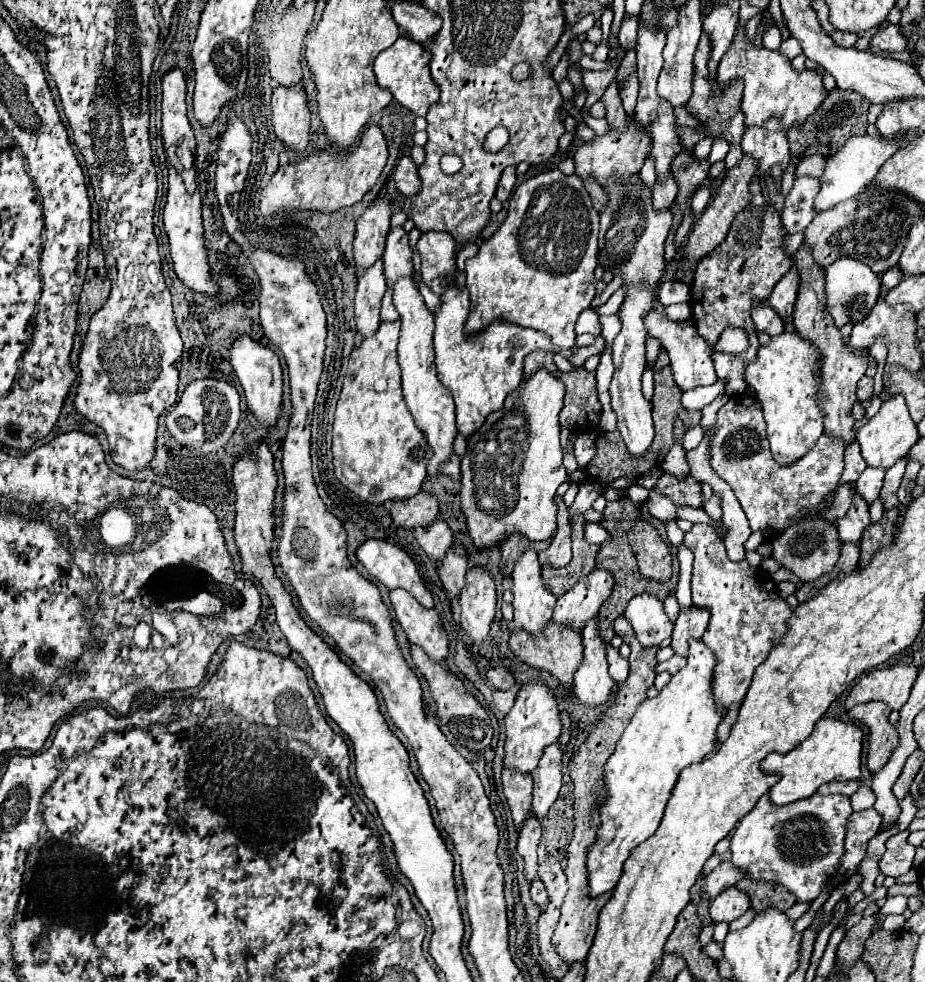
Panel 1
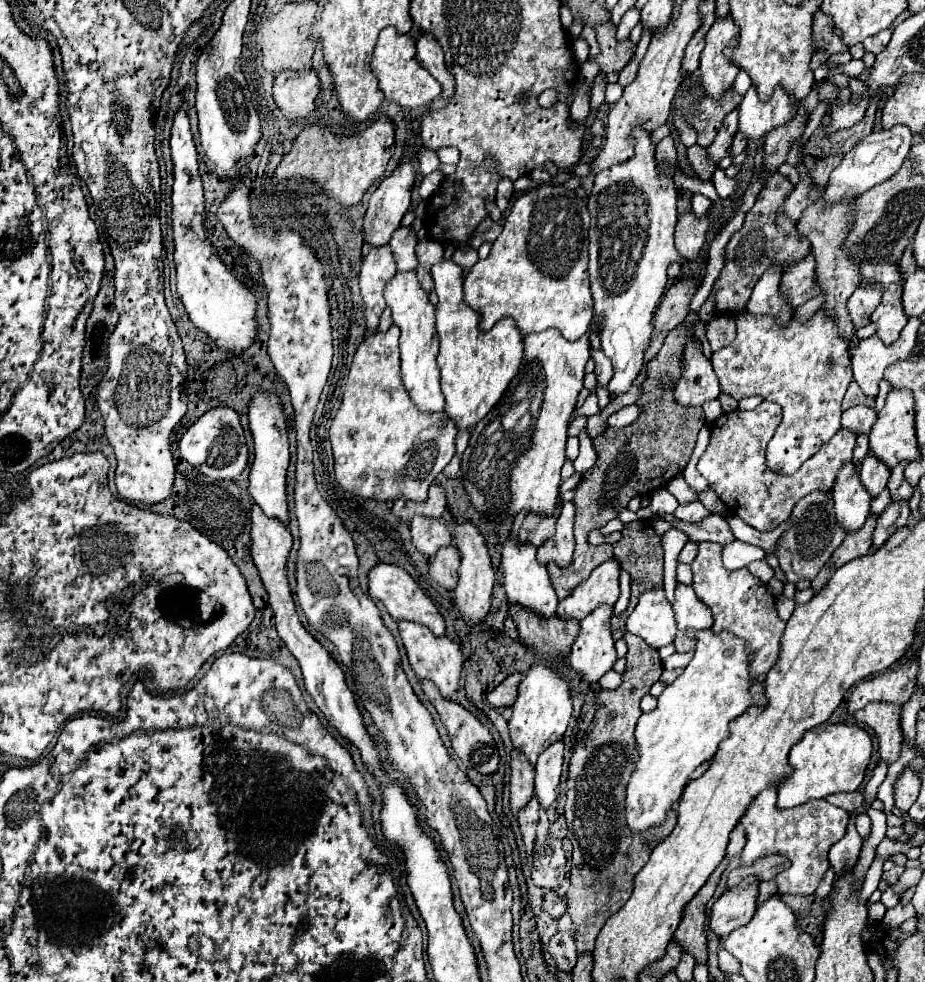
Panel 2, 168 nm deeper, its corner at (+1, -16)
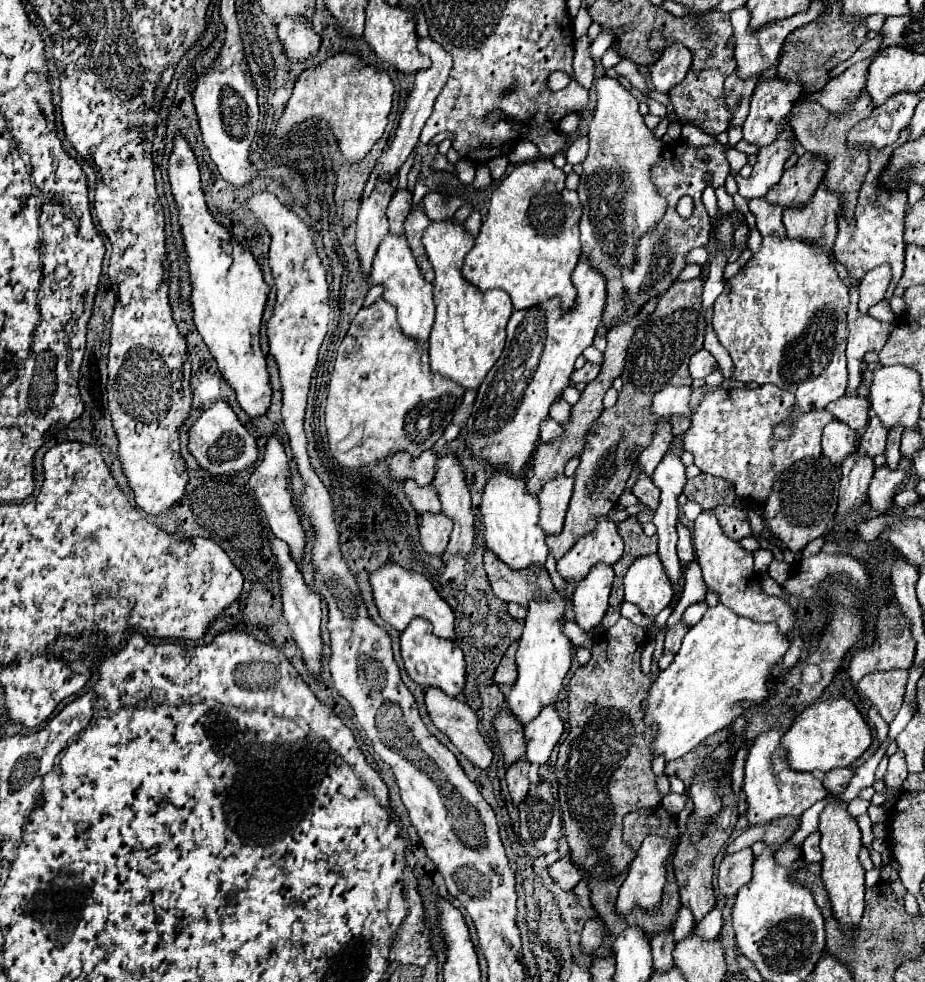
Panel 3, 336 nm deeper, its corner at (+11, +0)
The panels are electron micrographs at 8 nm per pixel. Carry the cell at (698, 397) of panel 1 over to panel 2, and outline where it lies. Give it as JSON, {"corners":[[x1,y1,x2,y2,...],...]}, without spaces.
{"corners":[[748,310,736,312,736,338,732,340,732,344,714,352,712,364,714,372,720,378,722,390,730,394,734,400,762,396,764,400,782,406,782,424,780,428,776,428,776,434,770,440,766,452,770,470,780,474,794,474,810,456,818,452,822,442,828,442,834,436,834,432,840,430,842,398,854,378,848,342,840,336,836,320,830,318,826,310,816,310,814,316,810,316,804,322,792,316,788,326,782,326,774,316,752,314]]}

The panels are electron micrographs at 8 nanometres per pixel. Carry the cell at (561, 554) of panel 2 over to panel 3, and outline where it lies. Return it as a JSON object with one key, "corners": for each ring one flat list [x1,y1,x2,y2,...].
{"corners":[[558,476,544,486,544,492,538,494,538,500,540,500,538,526,546,534,560,534,562,532,566,508,568,508,570,496,572,496,572,484,574,484,572,478]]}

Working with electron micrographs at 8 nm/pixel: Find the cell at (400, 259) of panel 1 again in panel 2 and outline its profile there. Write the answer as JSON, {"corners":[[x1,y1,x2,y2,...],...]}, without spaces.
{"corners":[[400,226,394,232,394,236,390,240,390,248,394,252,398,272,408,272,408,270,414,270,418,266,418,260,414,254,416,242,418,242,418,236,410,226]]}

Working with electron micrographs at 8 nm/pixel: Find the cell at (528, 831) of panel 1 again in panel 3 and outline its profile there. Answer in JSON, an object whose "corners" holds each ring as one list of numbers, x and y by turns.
{"corners":[[518,760,506,772,508,790,510,790,510,798,512,798,514,806,520,806,528,794,528,786,530,786,528,768,530,768,530,764,526,764,526,760]]}

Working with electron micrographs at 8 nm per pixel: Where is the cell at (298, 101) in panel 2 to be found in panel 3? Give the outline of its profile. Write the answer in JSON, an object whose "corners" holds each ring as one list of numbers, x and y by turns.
{"corners":[[282,20,278,24,278,40,282,52,290,62,302,62,318,54,320,36,312,30,312,24,300,24,296,20]]}

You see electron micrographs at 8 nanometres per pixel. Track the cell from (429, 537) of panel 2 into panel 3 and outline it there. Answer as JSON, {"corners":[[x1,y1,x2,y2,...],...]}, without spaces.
{"corners":[[414,480,404,482,404,492,406,498,410,500,412,508,422,516,422,514,440,514,440,500,438,494,432,486,420,488,414,484]]}

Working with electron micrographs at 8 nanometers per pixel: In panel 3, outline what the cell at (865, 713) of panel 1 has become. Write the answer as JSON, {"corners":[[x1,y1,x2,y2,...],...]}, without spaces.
{"corners":[[908,670,874,672,870,676,864,676,856,684,856,692,864,696,870,702,870,706,878,710,878,714,884,718,886,724,890,724,902,706,906,680,908,680]]}

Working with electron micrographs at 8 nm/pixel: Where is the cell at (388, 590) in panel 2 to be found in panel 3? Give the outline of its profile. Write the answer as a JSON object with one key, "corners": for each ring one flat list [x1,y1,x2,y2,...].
{"corners":[[388,562,370,574,370,586,374,590,376,608,386,624,390,624,402,632,414,616,422,616,432,622,436,636,454,640,454,614,452,614,450,606,446,604,446,600,442,600,438,596,432,582,428,578,424,578,422,574,418,574,414,570,404,570,402,566]]}

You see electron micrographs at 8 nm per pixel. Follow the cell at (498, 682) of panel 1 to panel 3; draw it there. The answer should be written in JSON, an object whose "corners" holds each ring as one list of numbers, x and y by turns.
{"corners":[[514,642,508,652,504,654,504,658,500,660,496,674,494,674,494,684,514,684,516,680,516,668,514,668,514,654,516,654,518,644]]}

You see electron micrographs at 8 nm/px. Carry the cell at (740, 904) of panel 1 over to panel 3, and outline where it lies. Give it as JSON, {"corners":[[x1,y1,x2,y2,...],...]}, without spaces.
{"corners":[[750,848,724,856,724,860,718,868,718,890,722,896,732,898,744,884,750,882,752,862,754,862,754,858,752,858]]}

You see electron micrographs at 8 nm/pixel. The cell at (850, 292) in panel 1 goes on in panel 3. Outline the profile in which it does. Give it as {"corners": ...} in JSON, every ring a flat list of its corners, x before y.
{"corners":[[878,266,870,270,862,280,858,280,858,292,860,292,858,310,866,312,870,306,880,302,888,288,888,282,890,282,890,268,886,266]]}

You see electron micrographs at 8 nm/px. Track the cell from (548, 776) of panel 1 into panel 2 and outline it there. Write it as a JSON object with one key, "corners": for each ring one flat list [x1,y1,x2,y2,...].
{"corners":[[558,740,550,744,536,762,536,798,540,800,542,808,548,808,552,802,556,802,556,788,560,784,562,774,562,762,564,762,564,742]]}

